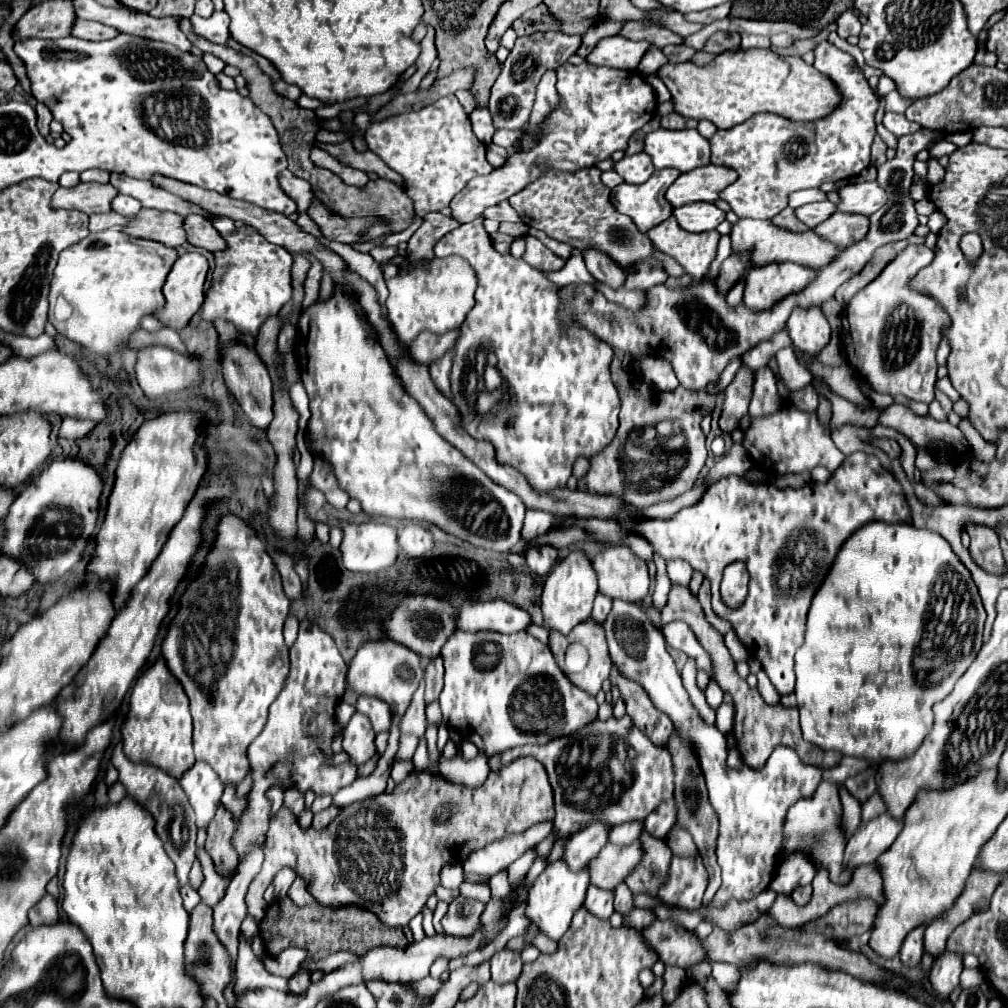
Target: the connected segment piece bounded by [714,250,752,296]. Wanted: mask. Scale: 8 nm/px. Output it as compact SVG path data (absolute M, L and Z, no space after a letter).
M744 250L742 254L732 252L720 266L720 274L714 280L714 284L718 286L718 292L724 296L746 272L746 266L750 264L750 250Z

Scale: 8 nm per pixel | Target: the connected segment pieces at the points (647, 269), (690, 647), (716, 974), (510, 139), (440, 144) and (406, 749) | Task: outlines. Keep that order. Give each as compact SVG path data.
M650 258L646 262L636 262L628 270L624 270L624 274L626 274L624 286L628 290L634 290L634 288L648 290L648 288L652 288L656 284L666 282L666 278L668 278L668 274L662 268L662 262L650 260Z
M670 622L662 628L662 634L666 638L666 642L676 648L676 650L682 650L686 652L688 656L692 656L698 664L698 668L704 668L710 678L712 678L712 666L710 666L710 656L702 650L700 642L696 640L694 632L690 630L690 626L686 626L686 622Z
M719 962L711 965L712 976L725 992L733 990L741 977L739 968L732 966L734 965Z
M496 130L492 142L510 150L520 138L522 138L522 130L514 130L514 132L512 130Z
M456 96L440 98L418 112L390 116L370 124L366 142L374 154L406 180L406 194L414 200L414 210L420 218L428 212L448 208L468 180L492 172L486 160L486 144L474 136L470 118Z
M403 735L400 737L398 755L403 755L403 760L412 760L417 749L419 739L413 735Z

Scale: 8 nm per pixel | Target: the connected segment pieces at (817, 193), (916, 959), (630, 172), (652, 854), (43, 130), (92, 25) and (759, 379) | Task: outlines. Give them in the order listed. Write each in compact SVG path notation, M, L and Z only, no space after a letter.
M814 188L814 190L800 190L800 192L790 194L788 206L790 206L790 208L798 208L798 206L802 206L802 204L818 202L818 200L826 200L826 194L824 194L822 190L818 190L818 188Z
M924 926L920 928L914 928L904 944L902 944L902 950L900 950L900 962L906 966L906 968L916 968L920 964L920 958L922 958L922 952L924 952L924 946L922 946L922 936L924 936Z
M646 152L624 156L620 162L614 162L614 172L618 172L628 184L644 184L654 174L654 164Z
M648 832L642 834L642 842L644 842L644 858L626 878L626 884L632 890L632 894L656 896L658 890L662 888L662 882L666 882L668 878L672 850L664 840L654 838Z
M36 104L36 114L38 114L38 130L40 130L40 134L46 138L48 134L50 134L50 122L52 122L52 112L44 106L44 104Z
M76 20L72 26L72 36L84 38L84 40L110 40L114 36L118 36L118 30L114 30L112 26L102 26L100 22L86 22L86 20Z
M768 366L756 370L750 416L752 418L768 416L772 412L778 412L780 408L782 408L782 396L778 394L778 378L774 378L774 372Z

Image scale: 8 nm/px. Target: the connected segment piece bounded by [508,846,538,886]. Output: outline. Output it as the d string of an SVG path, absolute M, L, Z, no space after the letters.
M532 846L530 850L526 850L526 854L522 854L516 862L512 862L512 864L508 866L510 886L514 886L514 884L528 872L528 868L534 864L536 858L538 858L538 852L536 852L536 846Z

